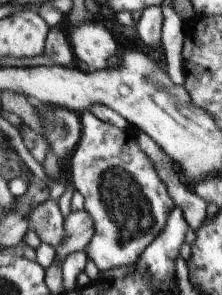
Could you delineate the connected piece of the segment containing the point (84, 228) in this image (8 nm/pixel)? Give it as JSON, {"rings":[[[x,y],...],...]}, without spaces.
{"rings":[[[86,209],[72,212],[64,220],[64,241],[55,249],[56,263],[65,263],[70,253],[85,250],[94,235],[94,221]]]}

